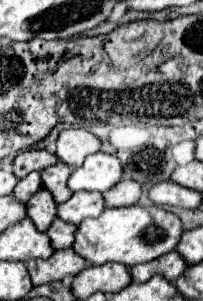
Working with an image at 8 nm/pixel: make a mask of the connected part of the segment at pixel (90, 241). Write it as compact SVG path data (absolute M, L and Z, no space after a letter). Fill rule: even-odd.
M130 206L130 208L106 208L102 216L88 218L78 224L74 250L92 264L120 262L126 266L136 266L150 262L166 252L172 252L182 236L182 222L174 212L160 206Z

